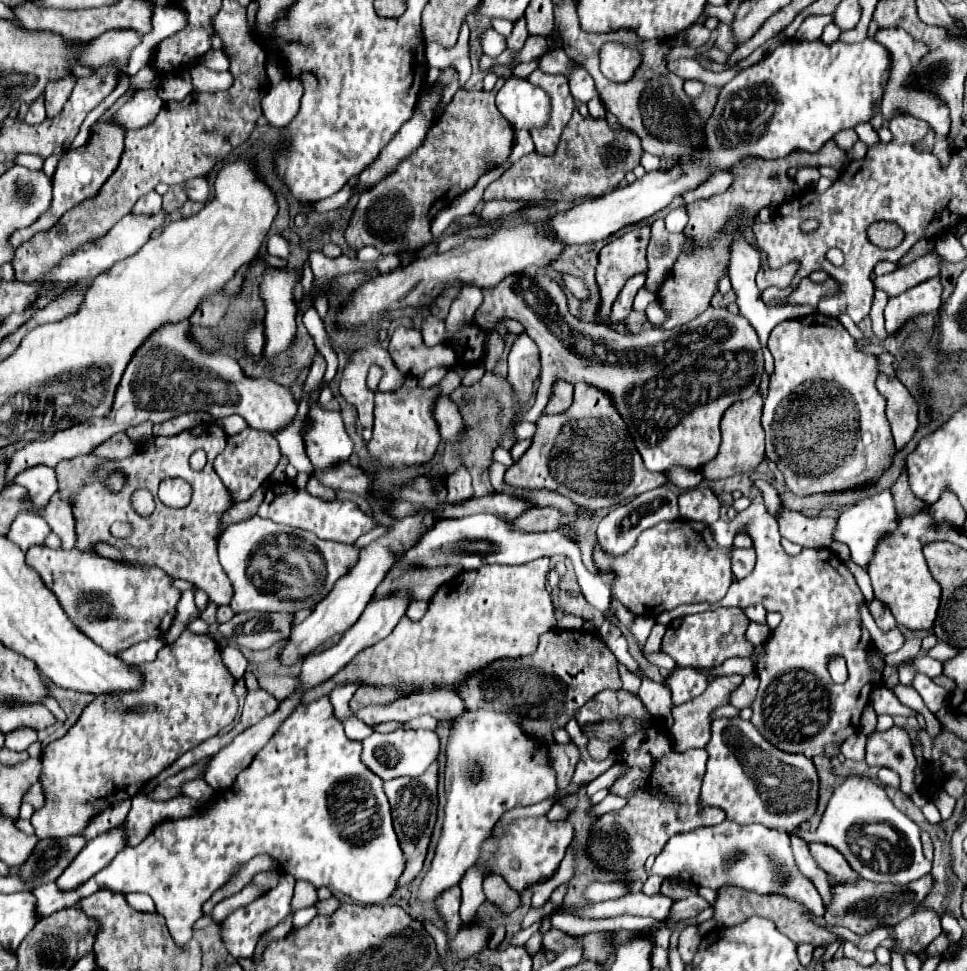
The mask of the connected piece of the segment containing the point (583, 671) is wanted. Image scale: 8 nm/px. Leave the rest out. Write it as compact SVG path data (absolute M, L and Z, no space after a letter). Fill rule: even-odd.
M551 630L541 634L535 654L517 660L495 660L481 672L465 678L465 682L459 680L457 684L459 686L455 686L455 692L469 708L487 708L489 692L497 694L499 700L519 698L523 702L519 706L519 714L525 732L535 732L531 726L537 724L537 738L551 742L553 732L557 728L565 728L587 700L591 700L601 690L619 690L621 678L613 652L599 636L587 630Z

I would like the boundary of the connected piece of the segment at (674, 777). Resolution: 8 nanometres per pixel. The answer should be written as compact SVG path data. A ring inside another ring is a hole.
M653 726L657 728L655 734L659 734L659 742L653 740L653 736L645 738L643 732L625 738L617 748L617 762L625 762L629 768L625 772L625 776L621 776L611 788L611 794L619 794L619 796L629 796L629 804L619 810L619 812L611 812L601 816L595 822L591 840L589 840L589 852L593 854L593 860L599 868L607 868L607 870L619 870L619 872L629 872L629 870L639 870L645 860L653 854L657 856L665 842L681 832L691 832L699 826L715 826L721 824L725 820L725 812L717 810L717 808L701 808L697 806L697 794L701 790L701 780L705 776L705 764L707 764L707 754L705 750L687 750L687 752L675 752L671 746L671 740L667 736L665 730L661 730L661 726ZM639 786L651 786L651 792L641 790Z

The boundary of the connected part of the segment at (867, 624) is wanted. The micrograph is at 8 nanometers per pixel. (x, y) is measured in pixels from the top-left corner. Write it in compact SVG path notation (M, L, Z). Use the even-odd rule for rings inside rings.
M865 602L861 604L859 610L861 610L863 626L869 631L872 642L881 654L888 655L897 652L901 646L903 646L905 638L903 638L903 634L898 630L898 627L895 627L888 632L883 632L883 630L879 630L875 621L871 618L869 610L865 610Z

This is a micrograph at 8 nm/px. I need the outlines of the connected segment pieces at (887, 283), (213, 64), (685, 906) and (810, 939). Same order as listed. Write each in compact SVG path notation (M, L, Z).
M931 252L927 256L917 258L911 264L897 266L897 270L891 274L877 276L873 282L877 288L885 290L889 296L899 296L901 292L937 276L939 274L939 262L941 262L941 256Z
M209 50L209 54L205 54L205 58L201 58L201 64L205 64L207 68L211 68L215 72L229 70L229 58L221 50Z
M691 894L689 898L685 900L677 900L673 904L673 918L671 920L683 920L683 918L691 918L691 916L697 916L701 910L709 908L709 902L703 900L701 896L697 894Z
M721 886L717 890L717 900L711 906L713 908L713 920L719 926L737 926L741 922L745 922L751 916L765 916L771 918L777 924L777 930L781 930L787 938L791 938L797 946L799 944L813 944L813 946L823 946L823 944L831 944L837 936L827 932L825 928L817 926L811 918L809 918L809 910L795 898L783 896L783 894L757 894L739 886Z

